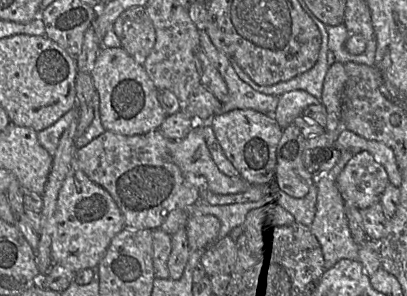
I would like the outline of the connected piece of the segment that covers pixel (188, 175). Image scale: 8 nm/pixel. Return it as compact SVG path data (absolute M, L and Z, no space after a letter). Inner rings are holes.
M196 123L185 138L172 143L171 158L186 180L199 190L225 195L254 186L241 176L229 177L218 169L207 148L202 123Z

